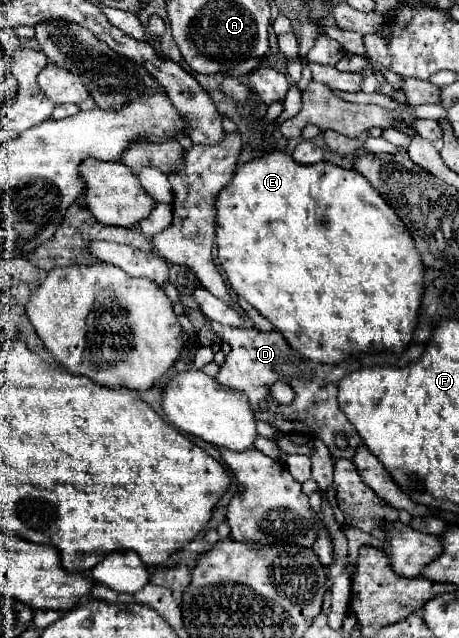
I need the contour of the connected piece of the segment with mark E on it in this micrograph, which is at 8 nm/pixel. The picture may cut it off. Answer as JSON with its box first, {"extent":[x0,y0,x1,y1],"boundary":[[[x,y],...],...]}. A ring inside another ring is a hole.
{"extent":[215,150,423,362],"boundary":[[[275,150],[263,158],[253,158],[245,164],[239,164],[231,182],[217,194],[215,198],[215,210],[217,210],[217,252],[219,262],[229,278],[231,288],[237,292],[237,296],[245,298],[255,310],[259,310],[285,338],[295,346],[305,358],[317,360],[317,362],[339,362],[347,356],[359,354],[359,352],[381,352],[381,350],[403,350],[409,340],[411,332],[417,322],[417,310],[419,310],[419,298],[423,294],[423,262],[419,258],[419,252],[415,250],[415,242],[411,234],[407,234],[407,228],[399,222],[399,216],[383,202],[383,198],[373,190],[373,186],[353,170],[345,170],[341,166],[335,166],[331,162],[321,162],[313,166],[297,164],[289,154]],[[317,190],[319,190],[319,214],[323,216],[323,222],[331,232],[313,232],[313,204],[317,206]]]}

